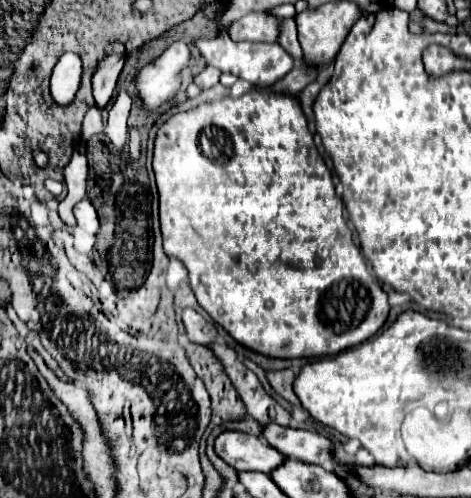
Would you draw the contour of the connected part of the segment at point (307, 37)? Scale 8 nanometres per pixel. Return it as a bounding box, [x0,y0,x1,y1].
[294,1,362,67]

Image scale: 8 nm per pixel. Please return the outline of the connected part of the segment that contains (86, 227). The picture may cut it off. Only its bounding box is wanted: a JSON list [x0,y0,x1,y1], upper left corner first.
[74,199,98,235]

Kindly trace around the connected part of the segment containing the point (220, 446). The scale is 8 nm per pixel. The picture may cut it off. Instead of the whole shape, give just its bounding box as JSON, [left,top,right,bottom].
[216,431,284,473]

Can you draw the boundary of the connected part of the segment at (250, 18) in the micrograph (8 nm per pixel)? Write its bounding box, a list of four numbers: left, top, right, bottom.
[228,11,282,43]

